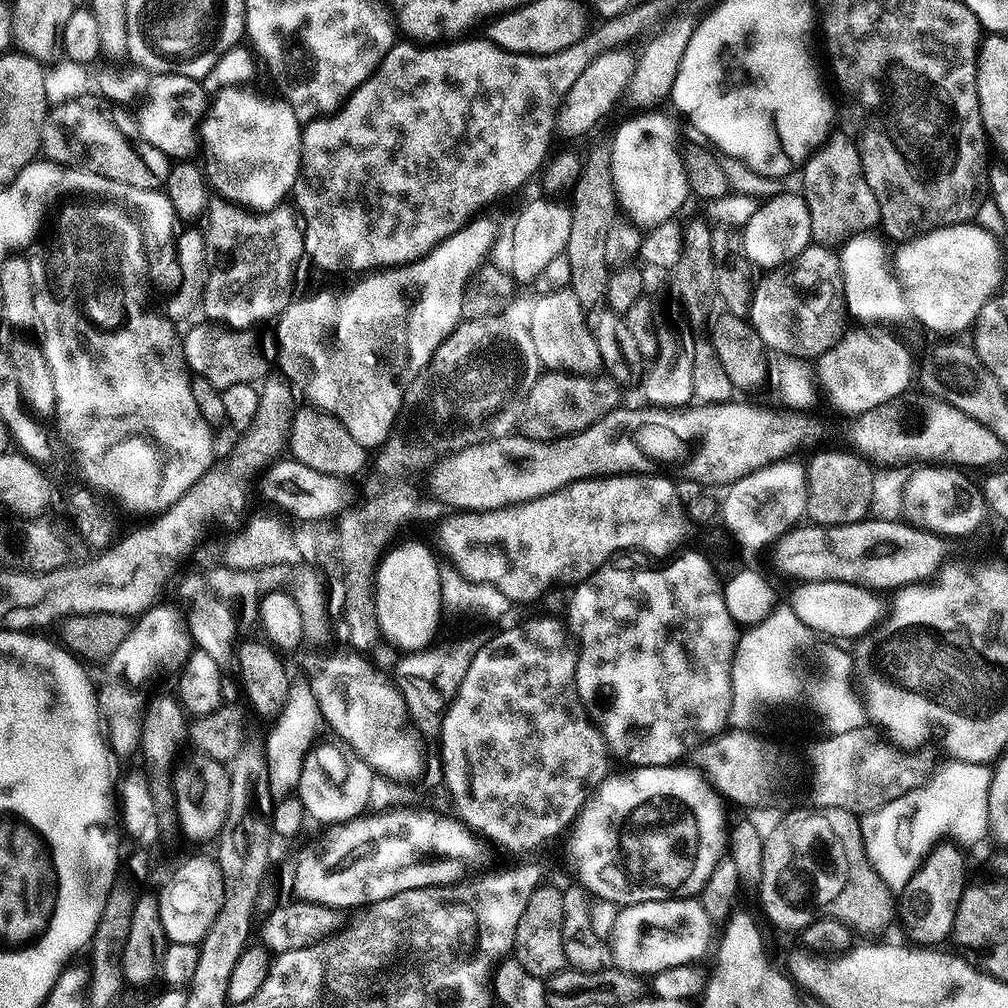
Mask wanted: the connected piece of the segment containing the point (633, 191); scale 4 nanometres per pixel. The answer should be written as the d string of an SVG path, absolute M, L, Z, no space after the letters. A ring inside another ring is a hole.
M648 110L643 114L636 114L633 120L628 120L616 132L616 137L610 143L612 154L612 177L616 202L621 213L624 212L629 221L641 230L649 230L673 219L676 211L690 200L688 187L688 172L684 169L684 157L679 151L672 149L676 140L676 128L668 116L663 116L660 110Z

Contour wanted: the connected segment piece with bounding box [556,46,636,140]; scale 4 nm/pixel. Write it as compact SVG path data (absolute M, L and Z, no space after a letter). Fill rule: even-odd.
M627 47L600 50L596 57L583 69L577 71L576 78L568 88L564 101L556 112L556 132L568 140L584 136L619 100L627 93L628 83L636 69L636 56L628 53Z

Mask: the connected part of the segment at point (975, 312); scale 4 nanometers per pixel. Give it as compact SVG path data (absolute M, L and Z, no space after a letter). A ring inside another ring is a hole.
M976 222L932 229L895 248L884 260L888 276L898 286L902 298L900 308L907 319L915 319L940 338L953 337L950 335L972 326L1002 280L1000 246L994 234ZM980 240L984 240L984 244L980 244ZM948 272L956 272L956 276L948 276Z

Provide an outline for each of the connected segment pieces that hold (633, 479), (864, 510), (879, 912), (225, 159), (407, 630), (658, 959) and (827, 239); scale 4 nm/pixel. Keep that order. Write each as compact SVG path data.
M617 474L615 476L597 476L591 480L576 480L573 482L573 484L567 484L564 488L559 488L556 492L550 492L546 494L545 496L538 496L534 498L533 500L527 500L525 504L510 504L507 507L504 508L491 508L488 512L469 512L467 510L460 510L457 511L455 514L457 516L453 516L453 514L448 514L444 516L443 519L439 521L438 527L440 527L440 548L442 551L445 552L446 555L448 555L448 558L446 558L447 563L449 565L452 565L457 571L461 573L466 579L469 580L471 583L486 583L490 586L496 587L498 590L502 592L508 599L508 601L515 602L517 604L528 604L531 602L531 600L534 600L534 602L539 601L544 595L545 592L548 592L552 589L555 589L557 586L572 586L575 585L577 582L584 580L588 575L592 572L597 572L599 568L603 568L605 564L609 563L613 559L612 556L615 554L615 552L624 552L627 550L627 548L637 548L640 552L649 552L652 556L664 556L660 558L668 558L673 555L681 547L679 546L680 543L683 542L684 539L688 536L688 527L690 527L690 521L688 519L688 513L686 511L685 505L680 503L680 500L675 494L675 486L671 479L667 480L664 476L652 476L653 474Z
M832 450L818 452L810 462L807 461L805 517L817 527L853 524L869 515L868 510L874 494L874 474L872 472L874 470L862 456L848 452Z
M805 807L805 812L792 812L784 820L784 837L777 842L780 853L776 860L767 861L758 895L758 903L764 907L764 916L776 928L784 932L798 934L810 922L822 918L832 918L842 922L853 933L864 938L872 938L888 923L894 920L894 894L878 878L874 866L870 866L868 855L862 842L860 822L857 813L837 808Z
M241 86L238 88L223 88L218 92L211 101L208 111L201 120L201 126L198 130L200 137L200 144L202 152L206 154L206 162L204 161L204 169L207 174L206 178L213 191L221 198L227 200L229 203L234 203L239 207L245 207L251 211L269 212L270 209L279 207L285 200L283 200L288 192L289 194L295 189L300 178L300 164L301 164L301 134L303 132L302 122L294 114L294 110L282 98L266 98L254 92L253 89Z
M422 544L389 547L380 557L375 570L374 593L380 635L401 653L422 652L437 639L442 609L439 578L441 565Z
M699 899L690 900L644 900L640 904L625 904L617 911L610 931L612 940L612 960L615 967L623 972L632 972L641 978L651 977L670 966L682 966L703 961L704 951L714 942L713 920L700 905Z
M833 131L821 148L817 148L804 163L802 195L810 210L810 230L815 243L825 246L843 246L848 240L871 233L881 223L878 198L862 174L856 143L843 131Z

